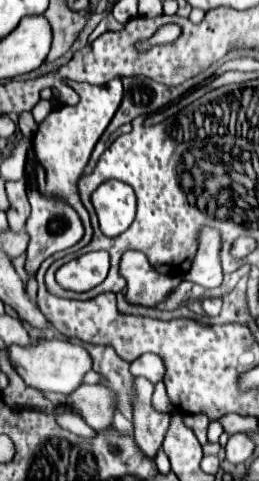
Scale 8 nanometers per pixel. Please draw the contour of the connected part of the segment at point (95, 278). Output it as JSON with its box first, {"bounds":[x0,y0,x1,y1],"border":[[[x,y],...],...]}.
{"bounds":[56,251,108,291],"border":[[[92,251],[64,263],[56,271],[56,281],[70,291],[88,291],[100,285],[108,271],[108,253]]]}

